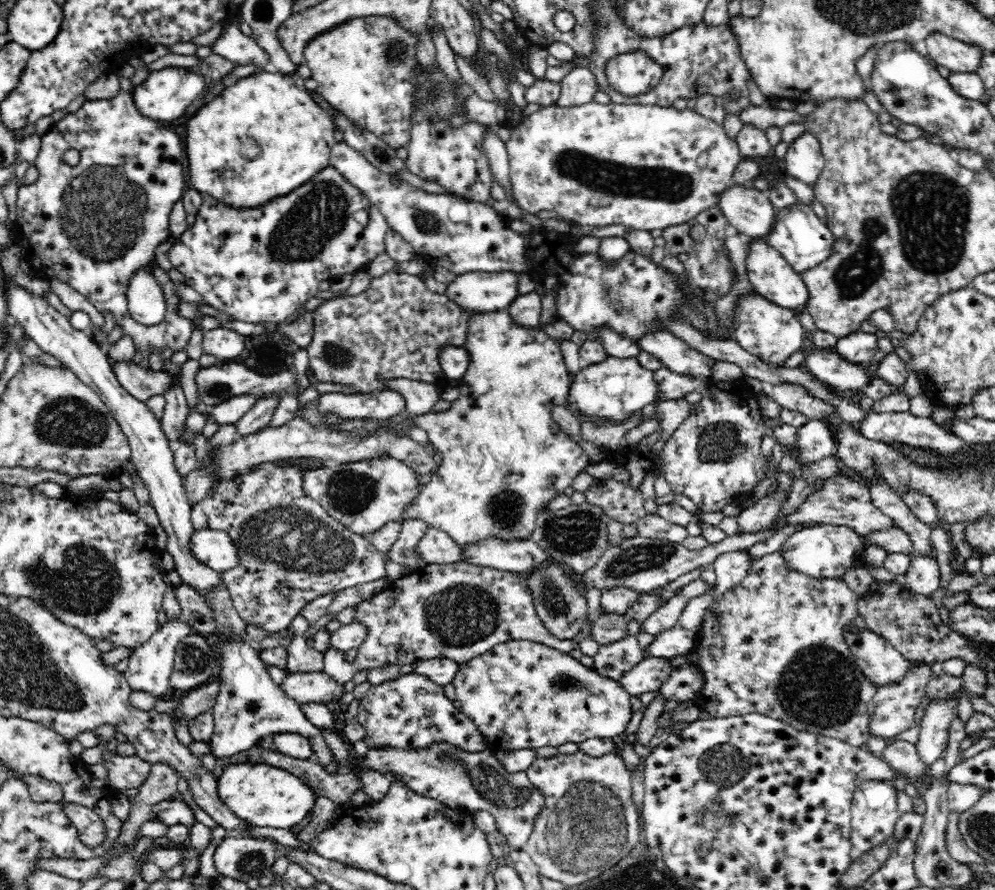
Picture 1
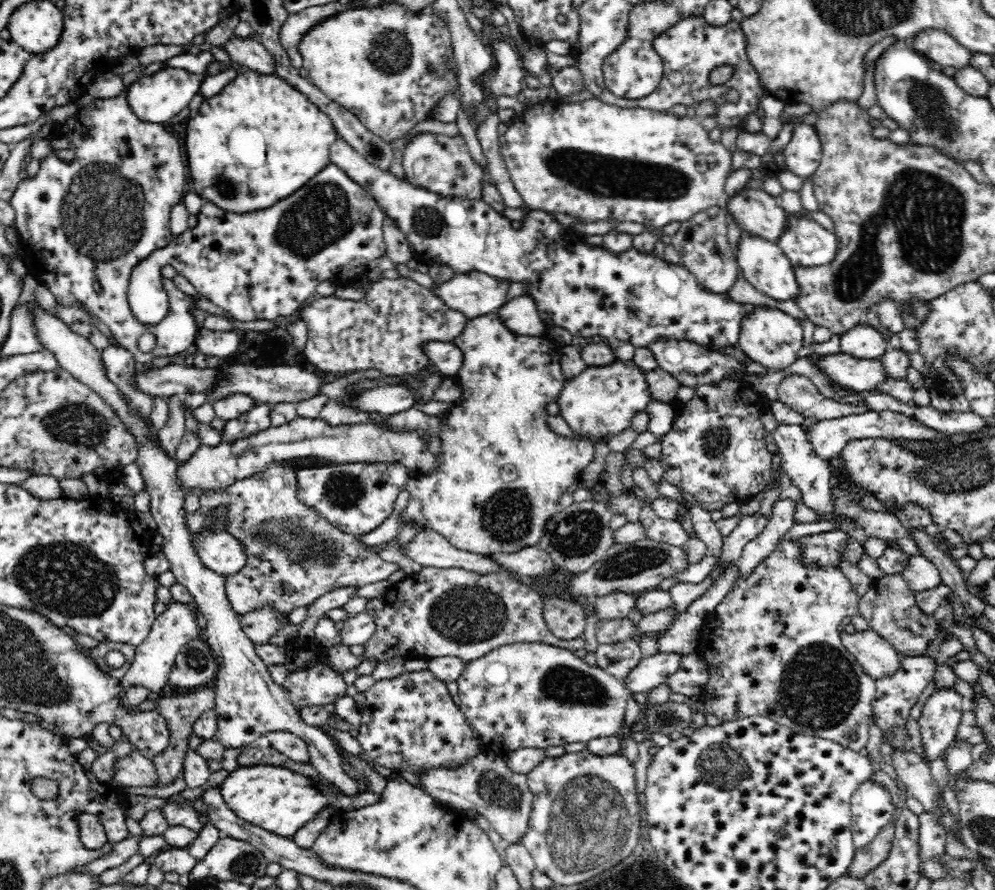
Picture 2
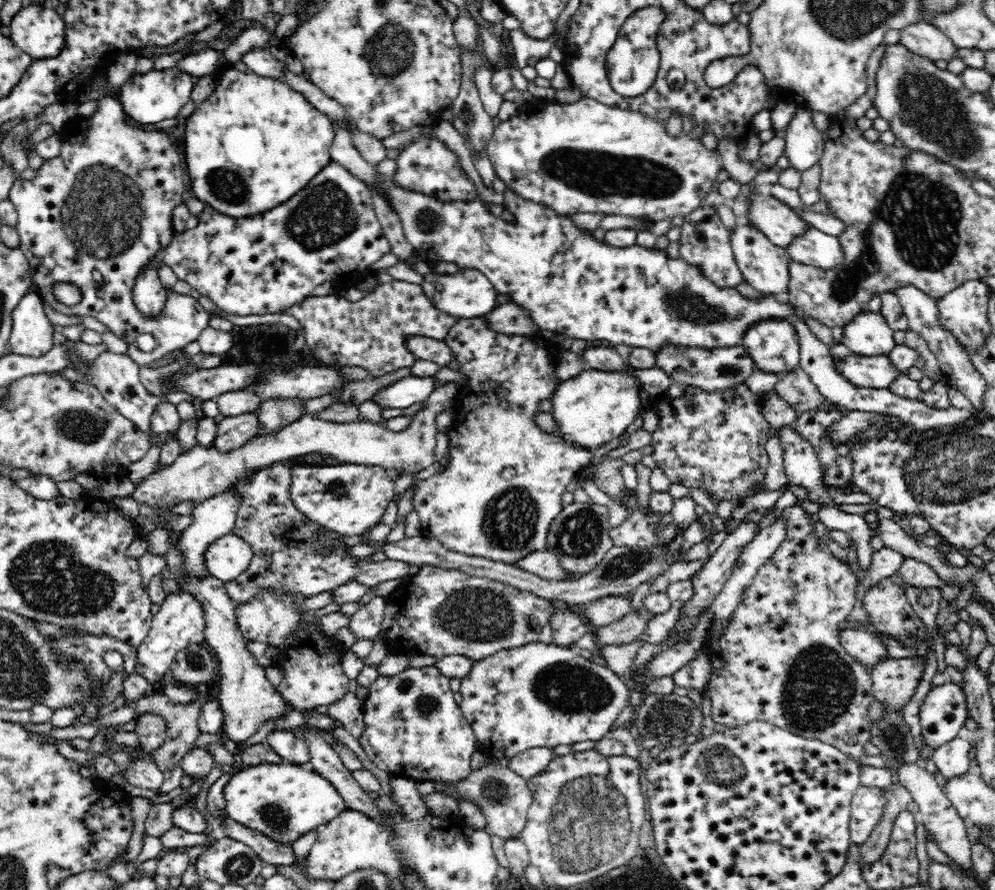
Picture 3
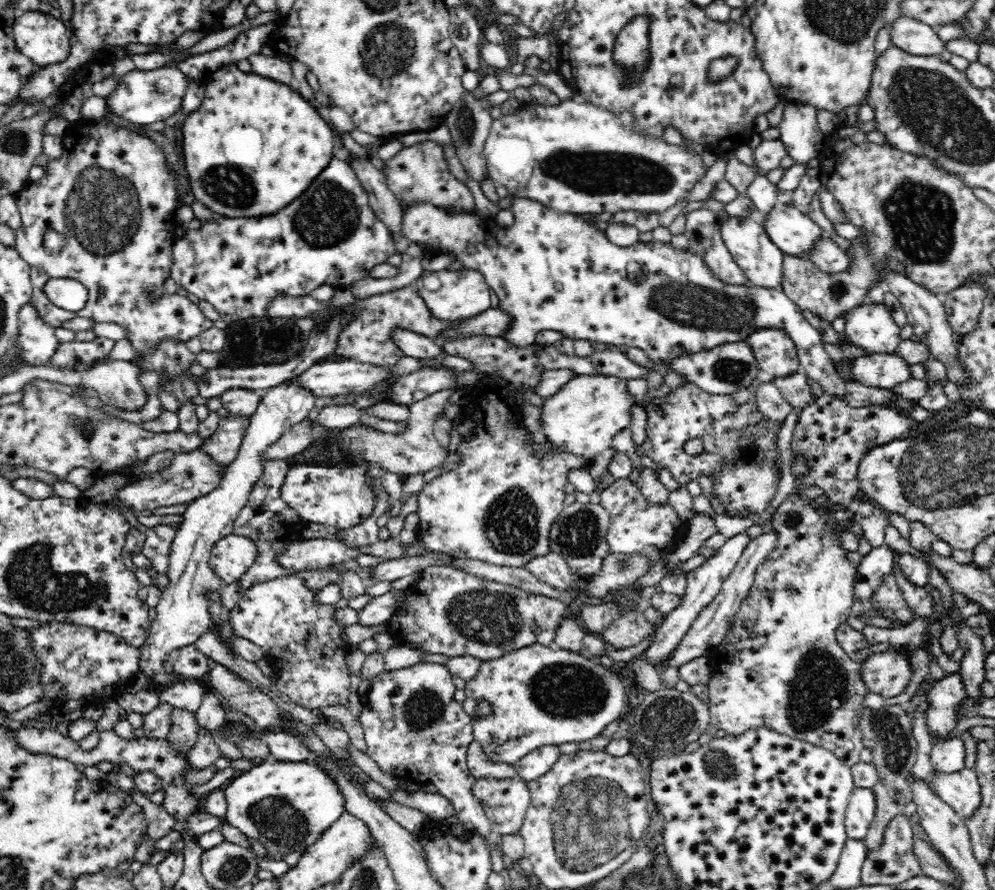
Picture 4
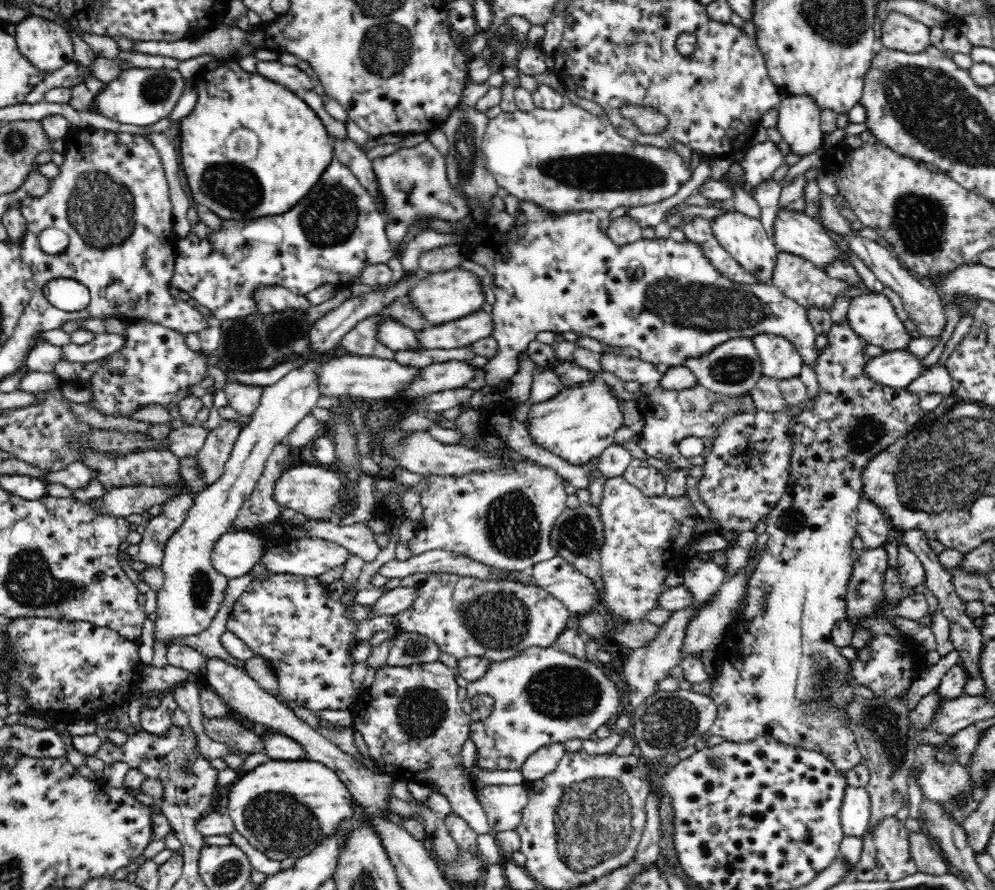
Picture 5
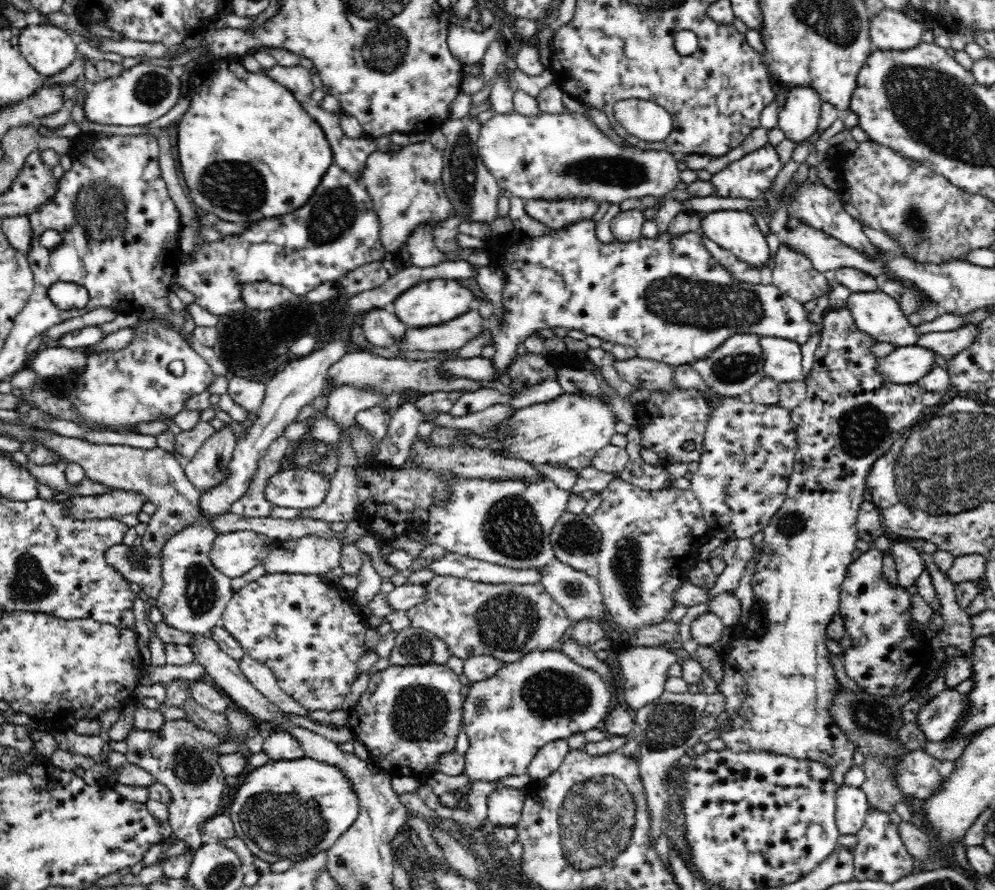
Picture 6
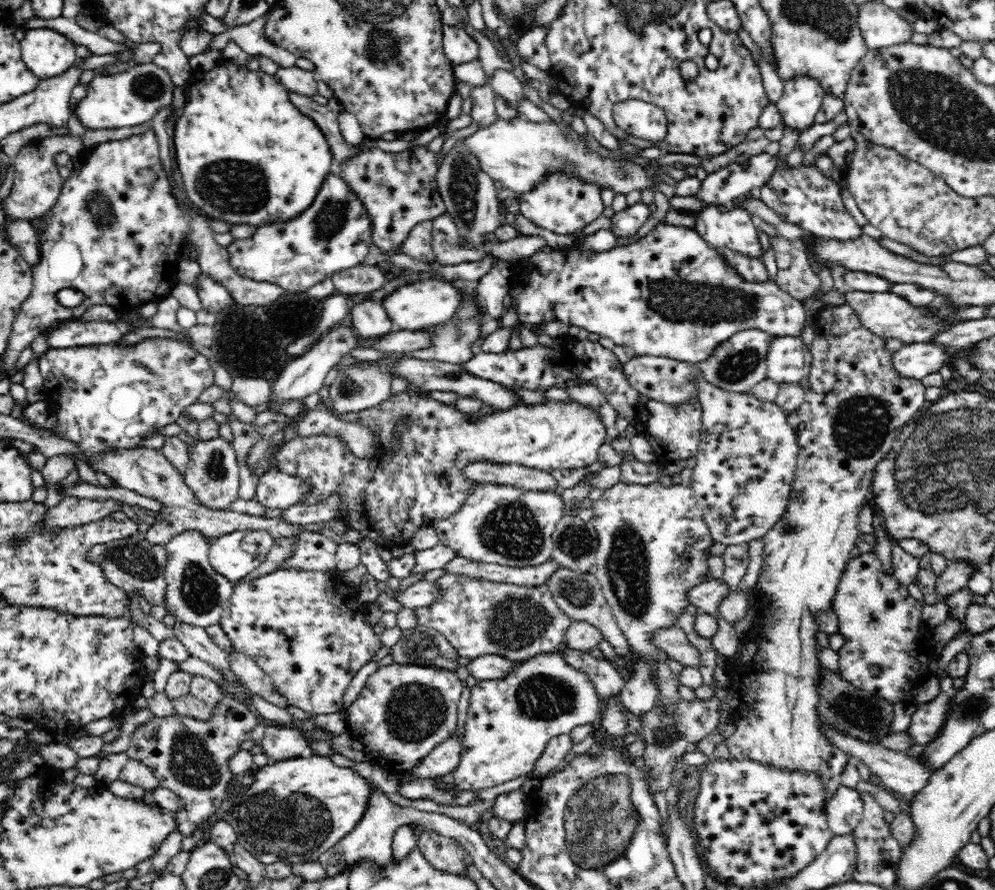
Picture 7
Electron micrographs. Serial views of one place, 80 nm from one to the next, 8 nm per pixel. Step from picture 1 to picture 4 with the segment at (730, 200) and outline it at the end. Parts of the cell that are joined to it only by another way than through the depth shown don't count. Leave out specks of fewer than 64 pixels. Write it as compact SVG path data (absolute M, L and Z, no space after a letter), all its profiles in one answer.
M776 204L762 222L772 242L784 254L809 258L815 244L825 236L820 226L794 206Z

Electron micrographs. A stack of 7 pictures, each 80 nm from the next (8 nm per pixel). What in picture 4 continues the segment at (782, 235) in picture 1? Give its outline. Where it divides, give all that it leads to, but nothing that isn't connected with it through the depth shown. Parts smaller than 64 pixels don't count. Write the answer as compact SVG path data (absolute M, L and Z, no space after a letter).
M826 235L815 244L809 259L820 273L836 274L851 271L848 256Z

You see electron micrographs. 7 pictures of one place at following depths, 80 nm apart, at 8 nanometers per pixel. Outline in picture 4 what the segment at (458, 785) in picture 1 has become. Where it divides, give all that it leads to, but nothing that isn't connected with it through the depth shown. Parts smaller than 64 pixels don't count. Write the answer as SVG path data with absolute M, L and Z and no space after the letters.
M475 780L473 795L481 802L484 813L496 834L518 833L530 807L530 791L524 780Z

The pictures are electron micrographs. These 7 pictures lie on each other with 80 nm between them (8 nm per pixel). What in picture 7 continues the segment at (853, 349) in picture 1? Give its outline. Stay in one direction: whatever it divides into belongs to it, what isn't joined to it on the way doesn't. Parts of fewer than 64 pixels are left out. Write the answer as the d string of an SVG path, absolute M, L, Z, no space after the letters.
M848 289L844 295L845 304L854 309L854 312L858 314L859 321L866 329L886 340L891 338L902 340L906 345L933 342L936 336L940 336L940 332L946 332L952 326L966 321L966 319L958 317L960 311L968 308L965 304L951 304L951 302L945 301L945 305L940 307L933 307L931 304L929 306L914 306L902 295L890 291L866 293Z

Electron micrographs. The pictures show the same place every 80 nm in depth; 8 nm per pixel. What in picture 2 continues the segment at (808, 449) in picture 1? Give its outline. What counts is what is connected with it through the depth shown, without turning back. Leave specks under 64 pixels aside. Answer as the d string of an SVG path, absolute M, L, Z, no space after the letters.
M866 411L862 414L852 414L850 416L842 416L842 418L826 419L818 421L808 432L808 440L812 443L814 452L826 460L832 458L834 454L838 454L846 446L847 442L861 438L882 437L888 440L896 440L897 438L905 438L906 440L926 440L926 438L944 438L944 433L930 429L916 419L909 419L904 415L884 411Z

